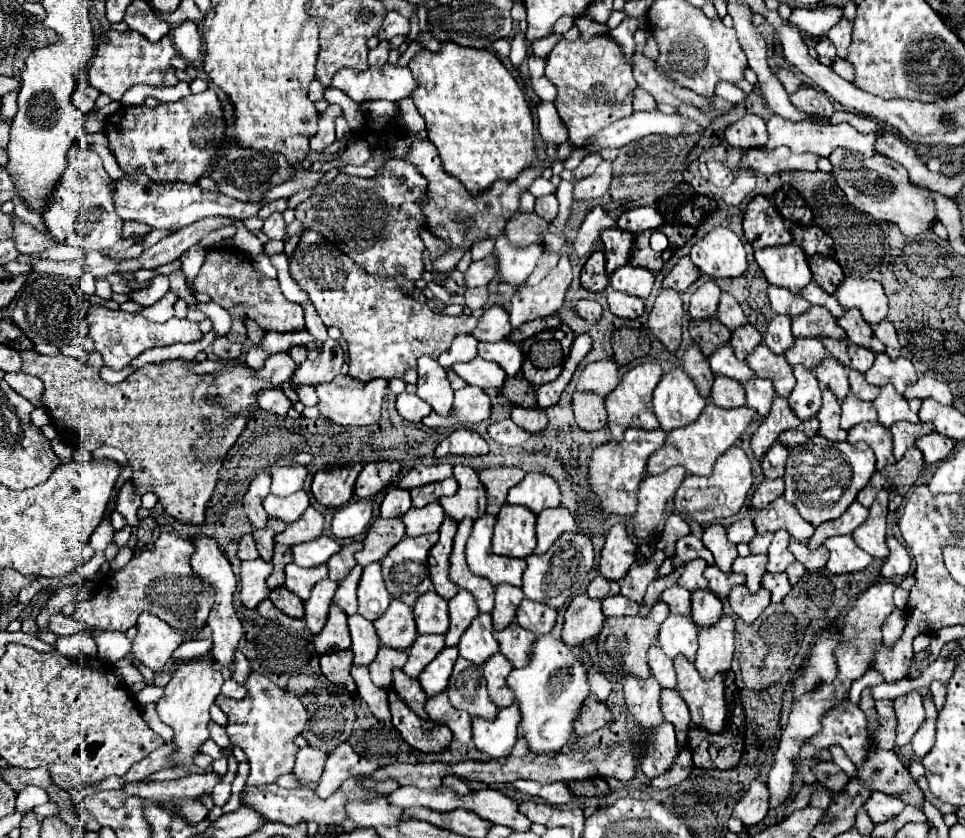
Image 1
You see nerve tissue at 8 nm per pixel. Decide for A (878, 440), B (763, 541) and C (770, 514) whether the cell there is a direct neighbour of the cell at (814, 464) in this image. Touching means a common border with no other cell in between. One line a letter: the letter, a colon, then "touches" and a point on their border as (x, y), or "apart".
A: touches (869, 447)
B: apart
C: touches (799, 512)

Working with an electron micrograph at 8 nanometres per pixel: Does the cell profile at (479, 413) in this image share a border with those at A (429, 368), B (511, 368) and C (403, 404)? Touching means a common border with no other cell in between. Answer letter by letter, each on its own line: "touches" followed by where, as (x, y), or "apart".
A: touches (450, 409)
B: apart
C: touches (426, 415)

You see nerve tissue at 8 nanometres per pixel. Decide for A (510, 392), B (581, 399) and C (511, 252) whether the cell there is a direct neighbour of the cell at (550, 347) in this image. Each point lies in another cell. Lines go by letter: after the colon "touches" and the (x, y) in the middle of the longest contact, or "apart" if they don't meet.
A: touches (529, 381)
B: apart
C: apart

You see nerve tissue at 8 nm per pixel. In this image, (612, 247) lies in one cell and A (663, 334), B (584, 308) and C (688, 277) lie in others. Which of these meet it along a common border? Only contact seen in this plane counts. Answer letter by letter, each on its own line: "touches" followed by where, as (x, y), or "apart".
A: apart
B: apart
C: apart

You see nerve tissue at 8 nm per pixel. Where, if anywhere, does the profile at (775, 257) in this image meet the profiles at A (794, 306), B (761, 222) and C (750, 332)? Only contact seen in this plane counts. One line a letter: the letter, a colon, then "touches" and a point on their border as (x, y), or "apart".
A: touches (784, 288)
B: touches (773, 246)
C: apart

